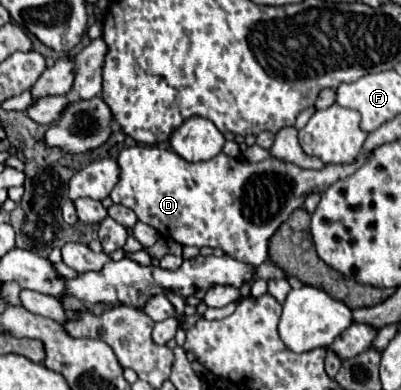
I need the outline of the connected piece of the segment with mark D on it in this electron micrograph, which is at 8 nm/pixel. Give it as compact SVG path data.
M136 145L124 149L118 155L120 181L110 197L114 203L130 207L136 213L138 221L152 225L164 239L172 239L180 245L218 247L226 255L258 267L268 261L268 241L272 239L276 229L290 217L290 213L304 205L306 195L310 195L312 191L326 191L340 177L346 177L348 173L358 169L366 159L366 155L360 155L352 165L326 165L320 171L310 171L276 157L250 163L238 157L228 157L226 153L218 153L210 161L188 163L172 149Z

